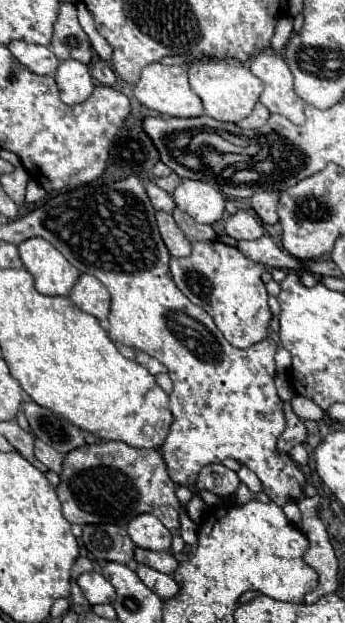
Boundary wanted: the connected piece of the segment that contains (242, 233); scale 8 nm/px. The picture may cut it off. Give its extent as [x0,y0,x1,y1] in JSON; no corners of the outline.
[225,209,265,241]

